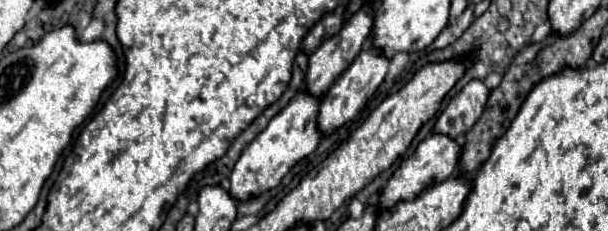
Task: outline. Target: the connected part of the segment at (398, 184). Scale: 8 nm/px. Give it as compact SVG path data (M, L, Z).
M432 133L430 137L426 137L418 145L414 157L408 157L406 161L402 161L400 169L390 177L388 185L382 189L382 193L378 197L380 209L390 209L398 201L414 199L422 189L426 189L430 185L436 185L436 183L442 183L448 177L452 177L456 173L456 169L458 169L460 155L462 155L462 145L456 139L452 139L448 135L440 135L440 133Z

